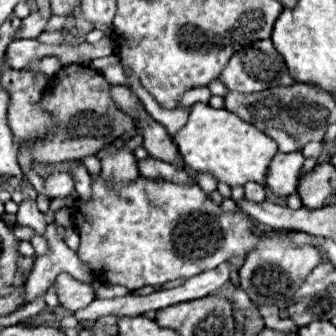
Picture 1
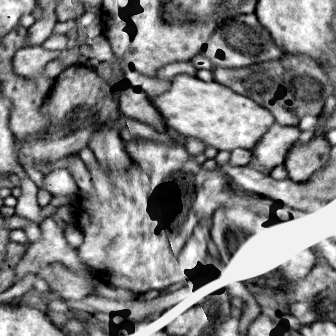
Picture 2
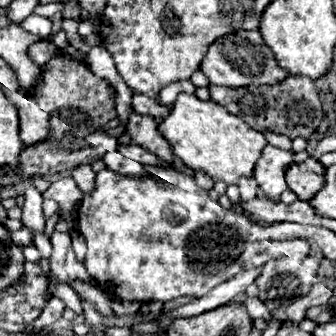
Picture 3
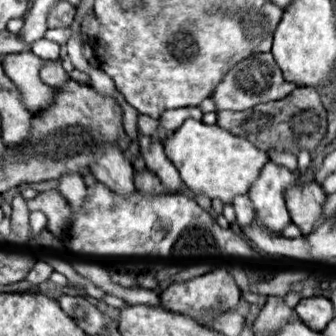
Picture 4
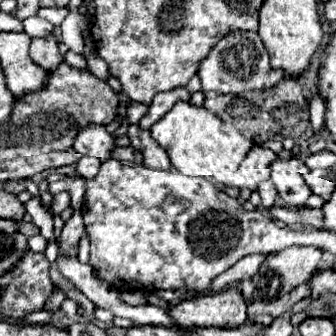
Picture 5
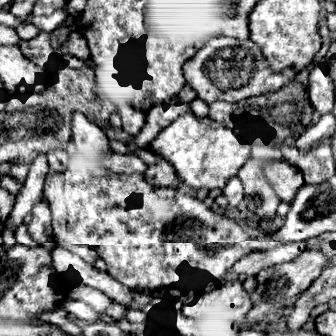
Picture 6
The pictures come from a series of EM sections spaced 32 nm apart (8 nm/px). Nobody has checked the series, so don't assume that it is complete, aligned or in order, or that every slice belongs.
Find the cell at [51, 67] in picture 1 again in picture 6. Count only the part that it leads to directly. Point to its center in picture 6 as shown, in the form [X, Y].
[38, 51]

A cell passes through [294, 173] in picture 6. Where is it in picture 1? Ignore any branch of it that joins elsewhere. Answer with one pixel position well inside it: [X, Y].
[320, 189]

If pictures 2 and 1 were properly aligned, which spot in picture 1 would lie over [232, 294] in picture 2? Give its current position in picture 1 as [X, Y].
[236, 308]

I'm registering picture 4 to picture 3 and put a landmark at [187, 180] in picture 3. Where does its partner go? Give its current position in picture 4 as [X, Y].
[189, 202]

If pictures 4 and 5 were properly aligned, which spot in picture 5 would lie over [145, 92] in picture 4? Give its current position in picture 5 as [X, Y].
[140, 78]

